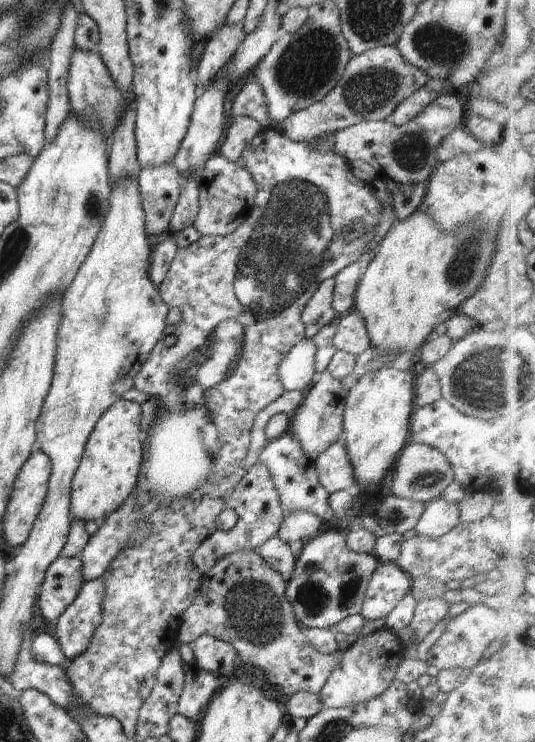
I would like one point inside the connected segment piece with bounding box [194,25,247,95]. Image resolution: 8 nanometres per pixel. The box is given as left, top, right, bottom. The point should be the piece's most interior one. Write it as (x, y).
(221, 46)

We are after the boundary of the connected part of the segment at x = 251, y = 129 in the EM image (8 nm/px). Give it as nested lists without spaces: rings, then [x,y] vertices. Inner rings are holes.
[[[230,117],[226,124],[226,138],[220,146],[219,154],[226,160],[238,163],[241,160],[241,152],[246,145],[260,132],[261,124],[250,117]]]

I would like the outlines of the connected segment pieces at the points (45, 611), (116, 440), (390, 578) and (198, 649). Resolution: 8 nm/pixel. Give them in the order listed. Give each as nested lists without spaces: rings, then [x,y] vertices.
[[[58,557],[45,572],[36,607],[46,620],[56,620],[74,602],[80,587],[86,582],[79,557]]]
[[[122,398],[100,417],[86,441],[84,454],[71,480],[69,497],[72,520],[103,521],[132,496],[136,490],[140,464],[145,458],[145,444],[141,437],[143,414],[143,408],[138,403]]]
[[[380,562],[365,590],[360,615],[366,620],[386,618],[410,590],[410,576],[397,563]]]
[[[202,635],[191,642],[190,646],[194,651],[195,665],[199,669],[225,679],[234,672],[239,656],[230,643],[210,635]]]

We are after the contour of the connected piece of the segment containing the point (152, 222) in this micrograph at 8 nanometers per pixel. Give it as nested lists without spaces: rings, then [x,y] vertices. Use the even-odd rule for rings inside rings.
[[[170,162],[139,174],[140,204],[145,214],[145,229],[151,242],[169,234],[169,224],[177,205],[182,179]]]

